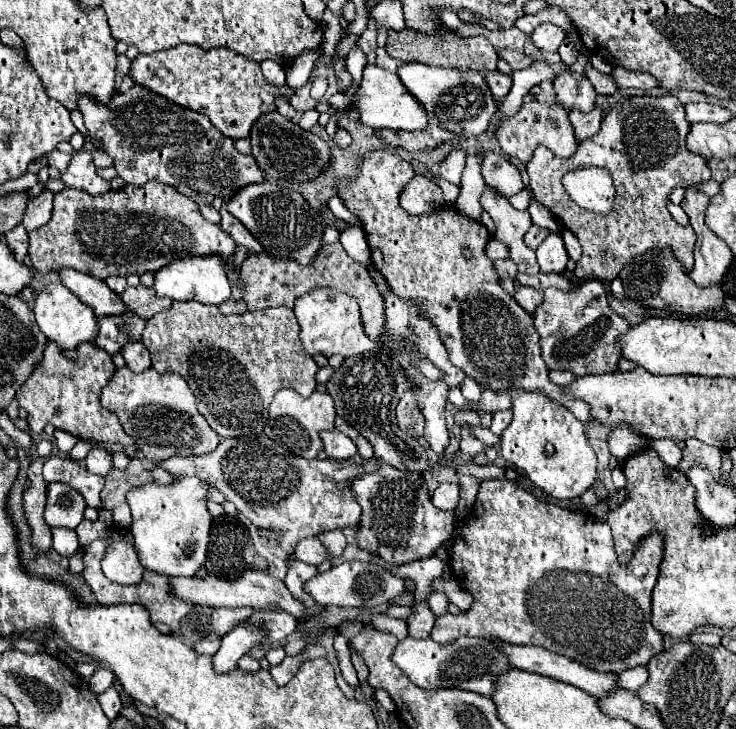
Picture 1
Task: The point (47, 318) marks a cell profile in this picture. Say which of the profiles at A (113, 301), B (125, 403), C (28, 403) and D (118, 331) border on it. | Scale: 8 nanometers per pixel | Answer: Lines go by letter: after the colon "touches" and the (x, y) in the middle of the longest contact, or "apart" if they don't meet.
A: touches (80, 299)
B: apart
C: touches (58, 345)
D: touches (96, 330)

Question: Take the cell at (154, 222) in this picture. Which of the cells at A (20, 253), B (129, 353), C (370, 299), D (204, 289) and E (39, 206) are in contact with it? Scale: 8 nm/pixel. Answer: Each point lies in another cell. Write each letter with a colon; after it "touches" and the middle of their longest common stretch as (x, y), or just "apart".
A: touches (27, 245)
B: apart
C: touches (242, 282)
D: touches (202, 256)
E: touches (48, 219)

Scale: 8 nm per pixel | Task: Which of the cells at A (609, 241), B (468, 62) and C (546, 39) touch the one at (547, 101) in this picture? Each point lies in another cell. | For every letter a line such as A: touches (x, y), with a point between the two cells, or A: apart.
A: touches (552, 152)
B: apart
C: apart

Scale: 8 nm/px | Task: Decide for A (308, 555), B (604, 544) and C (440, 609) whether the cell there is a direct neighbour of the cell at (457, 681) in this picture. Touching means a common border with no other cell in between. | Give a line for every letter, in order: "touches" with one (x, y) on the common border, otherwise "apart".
A: apart
B: touches (458, 638)
C: apart

